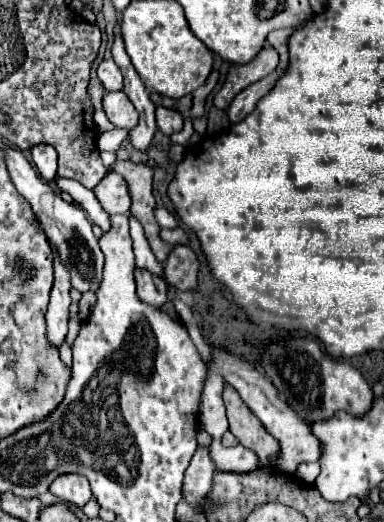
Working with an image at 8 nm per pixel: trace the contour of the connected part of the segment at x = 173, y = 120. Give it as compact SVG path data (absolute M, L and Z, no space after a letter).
M158 106L156 108L156 122L158 122L158 128L164 132L164 134L174 134L174 132L180 132L182 130L182 124L184 124L184 118L180 112L176 110L168 110L164 106Z

